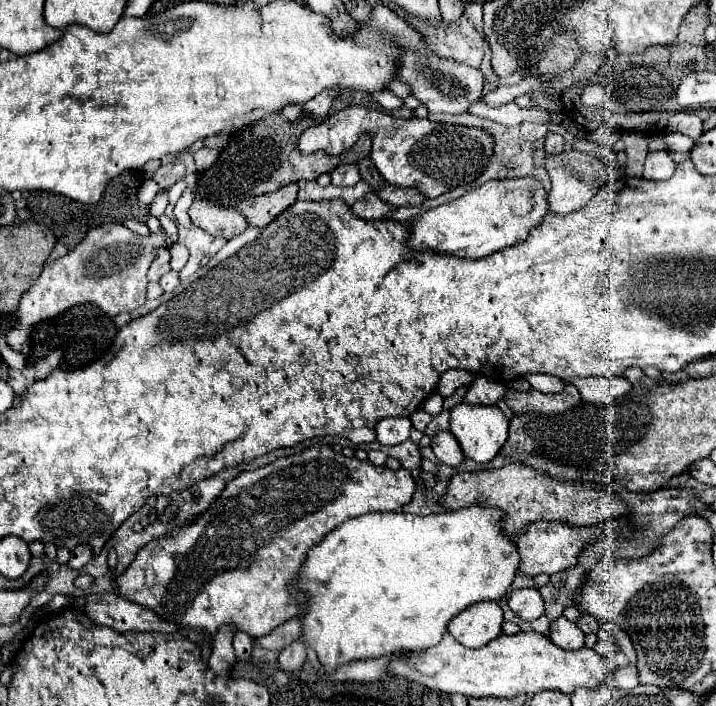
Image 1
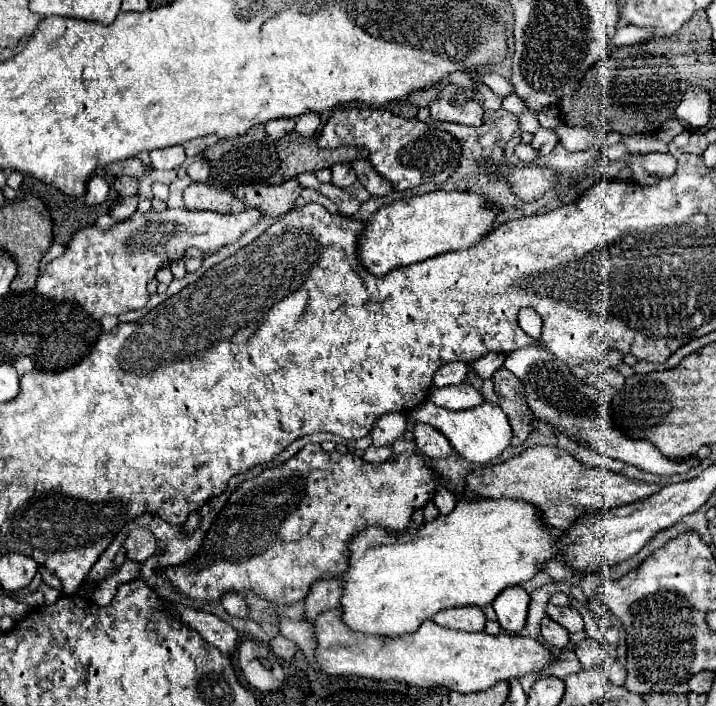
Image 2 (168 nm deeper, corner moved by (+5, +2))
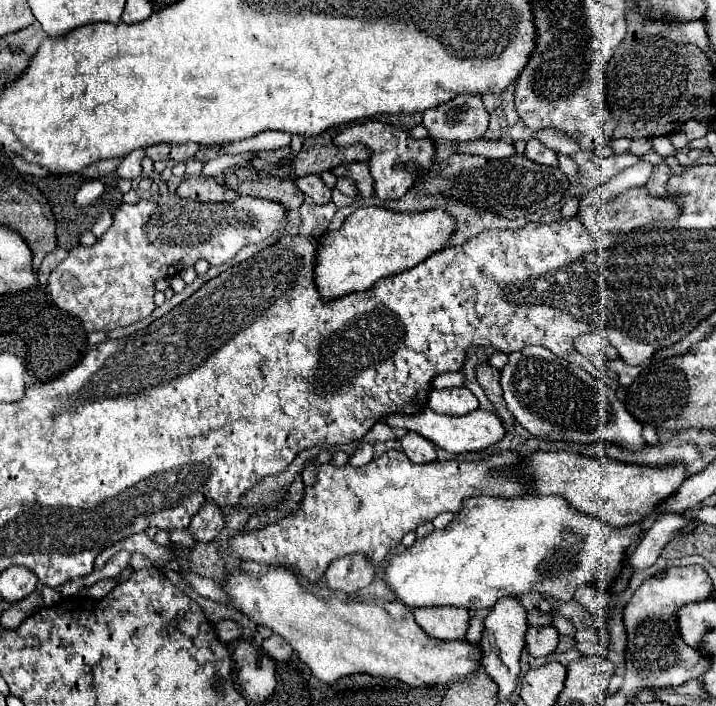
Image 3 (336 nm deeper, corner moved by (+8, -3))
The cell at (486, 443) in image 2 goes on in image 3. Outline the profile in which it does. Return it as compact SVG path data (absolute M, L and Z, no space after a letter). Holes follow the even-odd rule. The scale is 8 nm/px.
M425 407L423 413L415 413L409 417L411 419L401 419L401 429L415 431L415 433L423 435L425 439L429 439L433 445L437 445L449 453L481 451L481 449L487 449L489 445L497 443L505 435L501 419L495 413L483 411L483 409L475 409L473 413L467 413L461 417L447 417L447 415L439 415L439 413L431 411L429 407Z

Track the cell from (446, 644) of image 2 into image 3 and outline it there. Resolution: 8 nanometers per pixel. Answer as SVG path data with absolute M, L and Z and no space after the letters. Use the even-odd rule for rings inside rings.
M243 561L237 571L231 571L221 583L227 593L227 603L239 609L247 619L257 625L269 627L273 633L281 635L299 655L303 663L309 665L317 679L333 683L341 677L355 673L369 673L387 679L399 679L407 685L433 685L433 683L451 683L463 681L475 673L481 663L481 649L469 641L441 641L429 637L413 619L413 613L407 605L399 601L389 601L373 595L347 595L341 591L331 591L323 583L311 583L301 577L297 571L287 567L269 567L255 561Z

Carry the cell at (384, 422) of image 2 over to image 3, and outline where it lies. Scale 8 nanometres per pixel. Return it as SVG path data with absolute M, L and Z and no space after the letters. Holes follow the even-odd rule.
M359 443L359 447L355 449L355 453L349 457L349 465L351 467L363 467L373 459L373 445L369 443Z

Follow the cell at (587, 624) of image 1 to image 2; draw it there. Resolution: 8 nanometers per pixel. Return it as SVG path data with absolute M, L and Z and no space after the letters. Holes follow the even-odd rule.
M548 604L548 616L552 620L556 620L558 624L562 624L568 632L578 632L578 630L584 630L584 620L582 620L582 614L572 608L572 606L564 606L564 608L558 608L558 606L552 606Z

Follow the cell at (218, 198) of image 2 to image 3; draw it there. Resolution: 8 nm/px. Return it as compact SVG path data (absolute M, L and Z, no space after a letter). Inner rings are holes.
M187 177L177 187L179 197L189 197L197 201L233 201L237 197L235 191L231 191L227 185L217 183L213 177Z

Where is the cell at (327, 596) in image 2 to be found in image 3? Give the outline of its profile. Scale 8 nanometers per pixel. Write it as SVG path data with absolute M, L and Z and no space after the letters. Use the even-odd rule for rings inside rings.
M341 557L333 561L325 573L325 585L343 593L365 589L377 577L377 567L369 565L369 557Z

